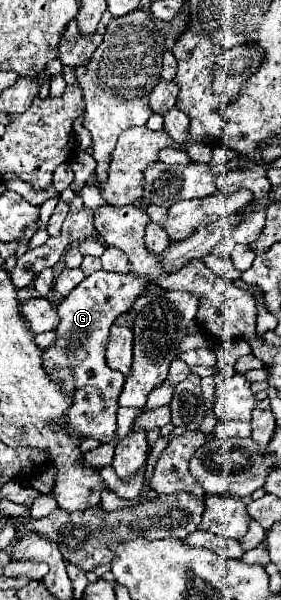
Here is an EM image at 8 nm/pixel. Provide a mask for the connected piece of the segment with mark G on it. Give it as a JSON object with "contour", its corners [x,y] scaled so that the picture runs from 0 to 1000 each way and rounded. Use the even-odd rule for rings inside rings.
{"contour":[[[335,452],[206,508],[214,538],[192,548],[206,568],[149,585],[149,605],[178,628],[221,635],[221,645],[242,645],[235,655],[263,662],[263,675],[235,682],[235,708],[249,708],[278,728],[327,728],[356,738],[384,738],[413,722],[413,685],[441,625],[377,608],[377,568],[391,542],[470,512],[527,472],[534,465],[470,455]]]}

